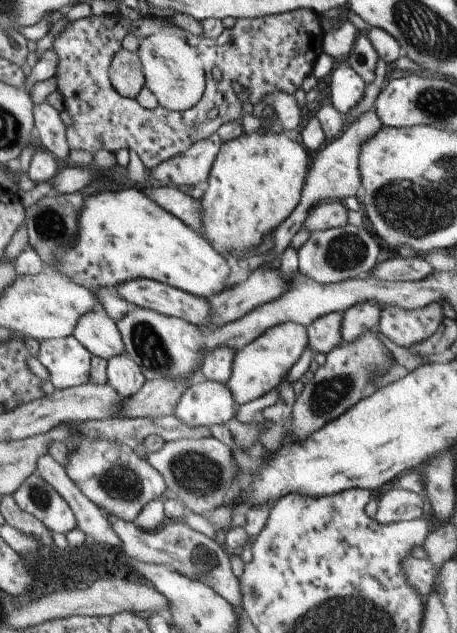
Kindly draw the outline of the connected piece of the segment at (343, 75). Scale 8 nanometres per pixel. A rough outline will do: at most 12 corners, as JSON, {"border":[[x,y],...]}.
{"border":[[348,63],[331,72],[331,102],[345,116],[367,82]]}

